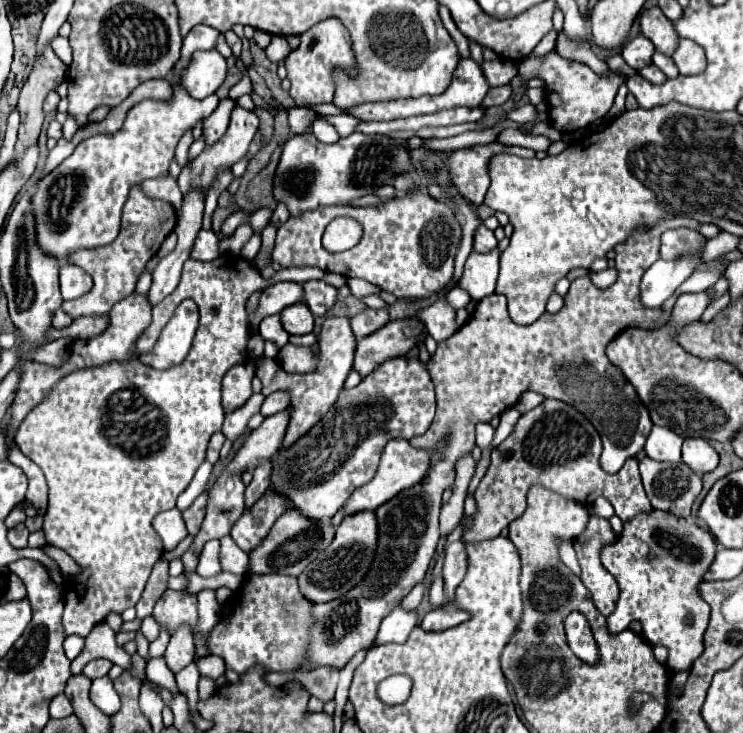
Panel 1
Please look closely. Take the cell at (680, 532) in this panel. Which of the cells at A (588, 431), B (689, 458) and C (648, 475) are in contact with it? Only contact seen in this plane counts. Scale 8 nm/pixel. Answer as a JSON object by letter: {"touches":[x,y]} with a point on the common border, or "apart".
{"A":{"touches":[636,514]},"B":"apart","C":{"touches":[667,512]}}

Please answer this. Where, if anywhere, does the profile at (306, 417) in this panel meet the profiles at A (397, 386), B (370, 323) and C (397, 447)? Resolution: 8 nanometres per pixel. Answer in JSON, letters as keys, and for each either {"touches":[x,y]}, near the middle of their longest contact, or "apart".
{"A":{"touches":[316,422]},"B":{"touches":[352,330]},"C":"apart"}

